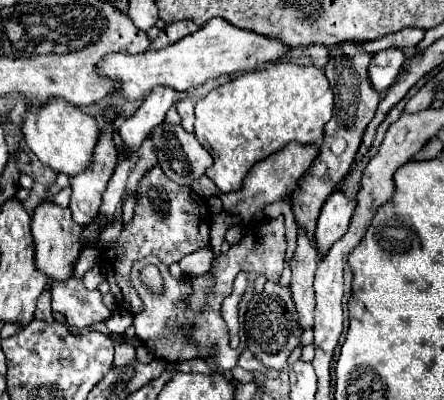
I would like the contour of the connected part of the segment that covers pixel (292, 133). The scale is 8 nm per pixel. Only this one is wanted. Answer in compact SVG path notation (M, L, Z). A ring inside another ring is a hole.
M287 61L271 63L267 69L243 73L195 103L195 137L213 157L213 165L205 175L213 179L223 193L237 191L255 163L263 161L271 153L281 151L287 143L297 141L301 145L319 145L319 141L323 141L323 125L331 119L331 113L333 93L327 85L323 69L315 65L297 65Z

